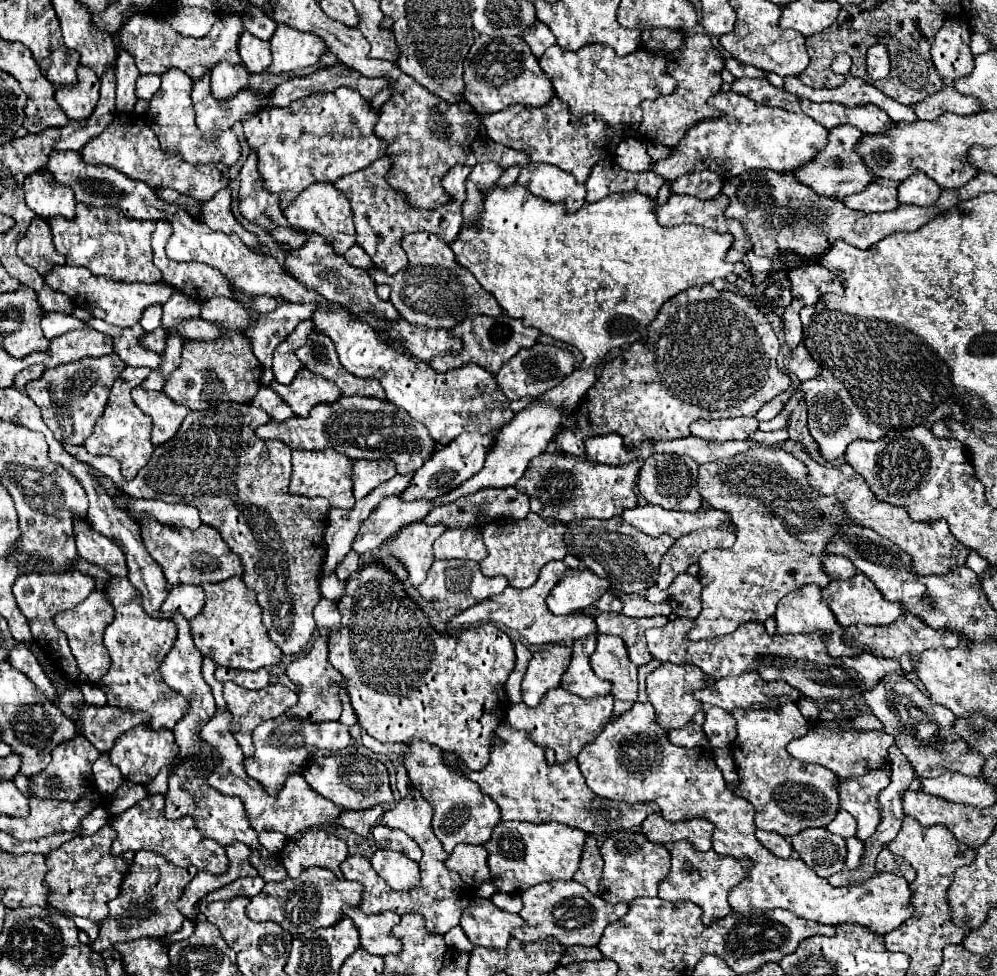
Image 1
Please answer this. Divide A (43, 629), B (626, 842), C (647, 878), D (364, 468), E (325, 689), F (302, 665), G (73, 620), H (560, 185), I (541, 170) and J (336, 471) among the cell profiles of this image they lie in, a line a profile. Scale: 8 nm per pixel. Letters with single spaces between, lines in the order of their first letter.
A
B C
D
E F
G
H I
J

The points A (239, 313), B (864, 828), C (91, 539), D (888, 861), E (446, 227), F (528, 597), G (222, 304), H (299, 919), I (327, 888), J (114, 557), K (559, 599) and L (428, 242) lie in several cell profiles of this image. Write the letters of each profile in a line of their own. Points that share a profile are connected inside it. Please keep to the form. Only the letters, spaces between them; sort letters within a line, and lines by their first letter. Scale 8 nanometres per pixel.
A G
B
C J
D
E
F
H I
K
L

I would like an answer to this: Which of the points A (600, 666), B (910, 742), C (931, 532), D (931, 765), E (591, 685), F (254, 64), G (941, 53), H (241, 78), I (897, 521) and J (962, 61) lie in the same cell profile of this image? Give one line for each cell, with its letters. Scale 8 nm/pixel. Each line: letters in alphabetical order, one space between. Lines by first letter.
A
B D
C I
E
F
G J
H

